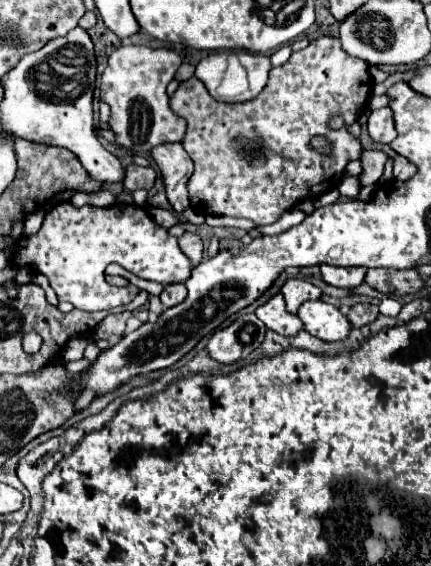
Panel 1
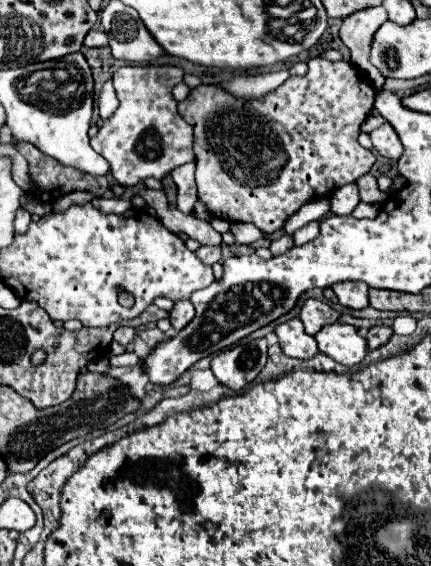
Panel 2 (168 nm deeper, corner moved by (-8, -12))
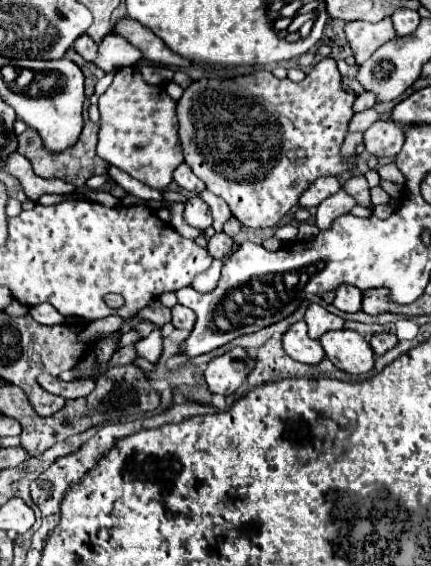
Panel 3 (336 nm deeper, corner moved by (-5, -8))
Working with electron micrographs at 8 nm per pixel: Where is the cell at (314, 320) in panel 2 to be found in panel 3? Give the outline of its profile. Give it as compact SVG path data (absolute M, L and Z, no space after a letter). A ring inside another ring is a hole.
M311 304L311 306L307 308L305 322L307 322L307 326L309 326L309 336L315 338L315 340L319 340L319 338L321 338L325 332L329 332L329 330L341 330L343 324L345 324L343 318L327 312L327 310L325 310L323 306L319 306L319 304Z

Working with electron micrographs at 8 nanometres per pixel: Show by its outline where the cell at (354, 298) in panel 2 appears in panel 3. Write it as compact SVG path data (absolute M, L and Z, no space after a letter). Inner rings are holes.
M343 284L335 290L335 302L333 304L341 312L359 312L361 310L361 300L363 300L361 290Z

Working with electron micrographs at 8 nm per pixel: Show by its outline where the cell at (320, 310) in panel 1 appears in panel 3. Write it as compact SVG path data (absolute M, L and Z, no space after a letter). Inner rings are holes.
M331 330L321 336L321 346L327 358L351 376L367 374L375 366L371 344L353 330Z

